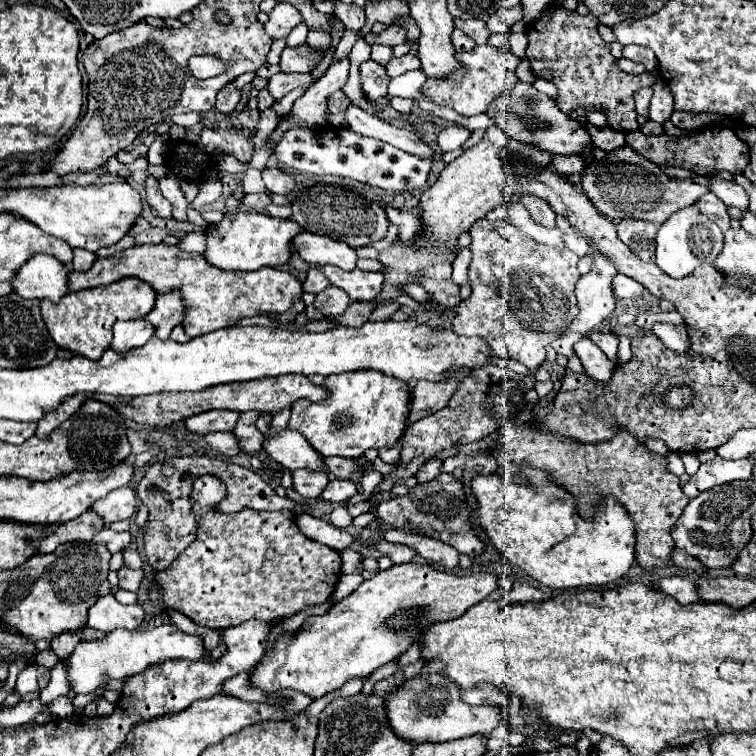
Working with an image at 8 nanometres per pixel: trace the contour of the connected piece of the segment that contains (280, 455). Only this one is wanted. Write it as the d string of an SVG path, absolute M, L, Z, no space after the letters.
M270 424L268 438L264 438L262 448L268 452L268 456L276 464L280 464L282 468L288 468L290 472L298 468L326 472L322 456L316 454L316 450L312 450L312 446L308 446L308 442L296 430L290 430L290 428L278 430Z

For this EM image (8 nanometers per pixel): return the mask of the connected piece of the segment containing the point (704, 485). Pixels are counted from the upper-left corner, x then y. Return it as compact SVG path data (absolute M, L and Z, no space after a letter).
M716 456L710 462L700 464L698 472L682 486L684 494L688 498L694 498L696 494L710 490L714 486L720 484L730 484L734 480L750 480L752 478L752 468L754 462L752 460L722 460L720 456Z

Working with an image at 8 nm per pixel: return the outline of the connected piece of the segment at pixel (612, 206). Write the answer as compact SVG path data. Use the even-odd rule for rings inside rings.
M620 146L618 150L608 152L604 160L588 162L582 172L582 190L596 206L596 210L610 218L614 224L618 224L624 218L662 224L676 210L696 204L708 192L706 186L696 184L694 180L668 178L656 164L640 156L630 146Z

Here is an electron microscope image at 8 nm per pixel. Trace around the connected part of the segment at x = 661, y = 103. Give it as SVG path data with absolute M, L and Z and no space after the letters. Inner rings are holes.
M656 82L652 88L654 88L654 96L650 100L648 118L662 124L662 122L670 120L670 114L674 112L674 96L664 82Z

